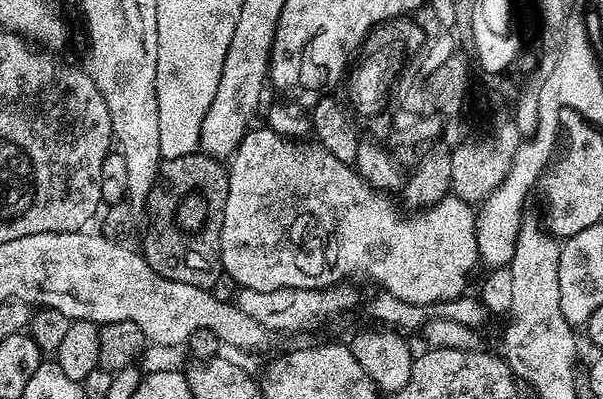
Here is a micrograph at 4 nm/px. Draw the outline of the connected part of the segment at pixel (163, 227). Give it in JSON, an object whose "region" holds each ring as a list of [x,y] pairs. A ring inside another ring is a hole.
{"region":[[[195,151],[188,155],[167,157],[163,160],[162,164],[158,166],[156,183],[146,200],[146,207],[152,207],[153,215],[156,215],[156,217],[148,218],[148,224],[158,225],[158,231],[162,237],[158,237],[158,241],[154,239],[154,243],[152,243],[152,237],[145,232],[140,237],[140,252],[145,257],[148,267],[152,267],[152,271],[156,271],[164,279],[172,279],[176,283],[187,283],[192,287],[212,289],[216,279],[224,272],[222,268],[222,220],[228,199],[229,182],[230,174],[227,166],[219,158],[210,157],[207,153]],[[192,187],[208,189],[210,207],[206,205],[204,199],[200,199],[198,203],[204,207],[204,215],[202,215],[200,223],[210,223],[210,227],[206,229],[204,235],[188,239],[188,237],[180,237],[178,233],[172,231],[170,213],[174,211],[176,197],[182,191],[188,191]]]}

